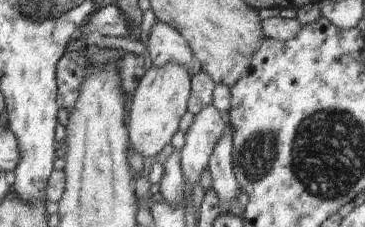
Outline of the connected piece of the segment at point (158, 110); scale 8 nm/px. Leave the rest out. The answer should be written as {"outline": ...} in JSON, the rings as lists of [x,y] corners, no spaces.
{"outline":[[[166,62],[161,66],[152,66],[143,72],[142,79],[136,85],[130,99],[128,115],[129,145],[135,153],[143,156],[156,156],[166,145],[171,145],[172,138],[179,130],[178,123],[187,109],[191,94],[191,74],[176,62]]]}

